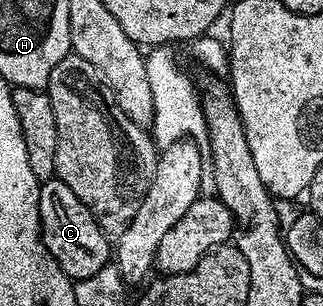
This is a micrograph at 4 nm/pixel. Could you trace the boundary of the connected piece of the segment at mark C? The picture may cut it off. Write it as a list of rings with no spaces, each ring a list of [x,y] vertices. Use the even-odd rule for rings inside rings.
[[[58,178],[43,180],[40,184],[40,237],[54,261],[68,278],[77,281],[92,277],[110,263],[110,239],[98,225],[98,221],[74,197],[70,185]]]

